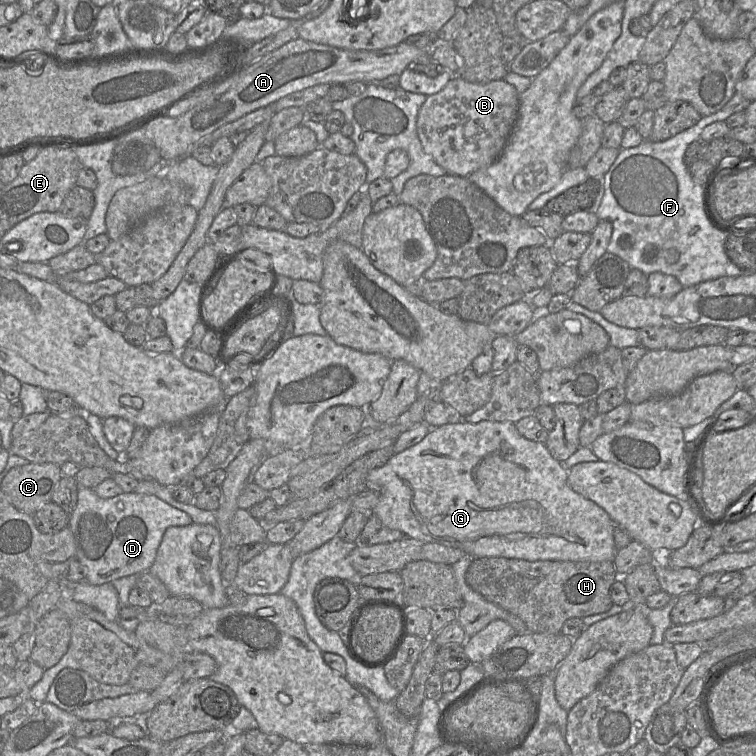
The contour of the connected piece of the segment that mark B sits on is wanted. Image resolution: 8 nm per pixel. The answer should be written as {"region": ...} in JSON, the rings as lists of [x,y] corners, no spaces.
{"region":[[[453,76],[436,94],[427,96],[417,116],[416,130],[423,151],[447,174],[467,177],[501,155],[519,111],[519,94],[503,79],[470,83]]]}

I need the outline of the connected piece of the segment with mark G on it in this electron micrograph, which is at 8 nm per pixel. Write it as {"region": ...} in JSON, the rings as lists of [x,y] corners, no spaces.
{"region":[[[455,418],[443,426],[431,428],[419,443],[394,454],[385,465],[370,470],[366,478],[366,488],[379,493],[379,501],[373,509],[373,513],[388,528],[399,530],[405,537],[423,543],[433,542],[459,548],[473,558],[505,557],[528,561],[613,561],[618,551],[613,536],[617,526],[604,509],[572,490],[567,478],[568,470],[551,456],[546,445],[523,437],[517,431],[515,423],[498,421],[469,423]]]}

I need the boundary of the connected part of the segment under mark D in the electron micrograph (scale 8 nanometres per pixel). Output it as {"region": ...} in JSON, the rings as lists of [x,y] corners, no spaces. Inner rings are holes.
{"region":[[[78,483],[77,505],[69,515],[67,527],[72,531],[75,539],[76,558],[83,567],[85,581],[91,585],[102,585],[124,576],[148,571],[154,563],[166,529],[192,523],[194,523],[192,518],[186,512],[154,495],[133,492],[122,493],[112,498],[101,498],[93,489]]]}

